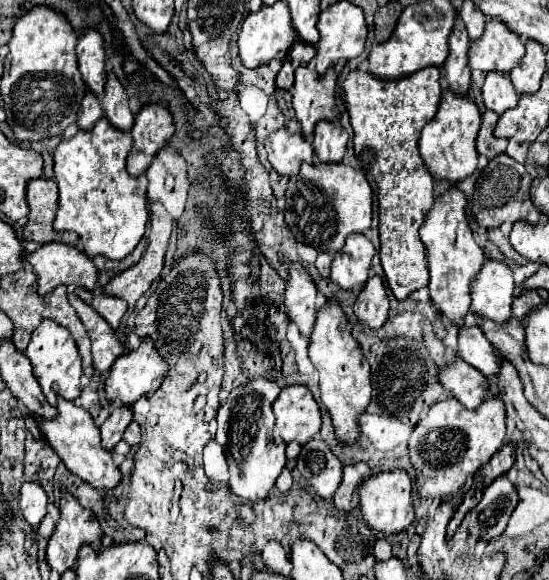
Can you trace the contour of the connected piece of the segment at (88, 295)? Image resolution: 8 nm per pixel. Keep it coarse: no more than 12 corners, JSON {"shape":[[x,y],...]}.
{"shape":[[77,287],[89,303],[117,331],[127,303],[109,295]]}

